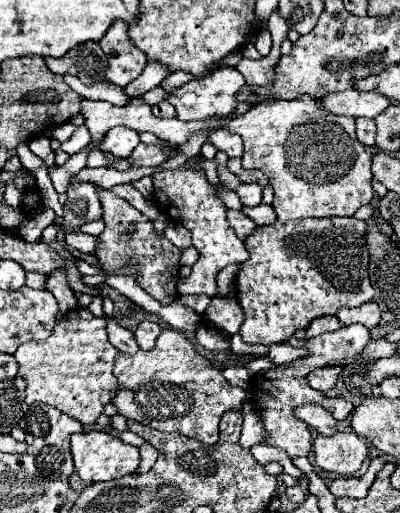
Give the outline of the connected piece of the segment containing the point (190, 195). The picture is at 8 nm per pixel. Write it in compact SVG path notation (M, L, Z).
M184 165L174 170L160 170L152 174L152 182L154 182L154 196L158 208L166 212L174 222L190 230L194 248L200 252L198 262L192 266L192 274L188 278L178 280L178 294L206 294L214 298L218 294L218 286L216 286L218 272L228 264L248 260L248 250L244 248L244 242L234 234L234 230L228 224L226 218L228 208L218 198L216 190L208 184L202 168Z

